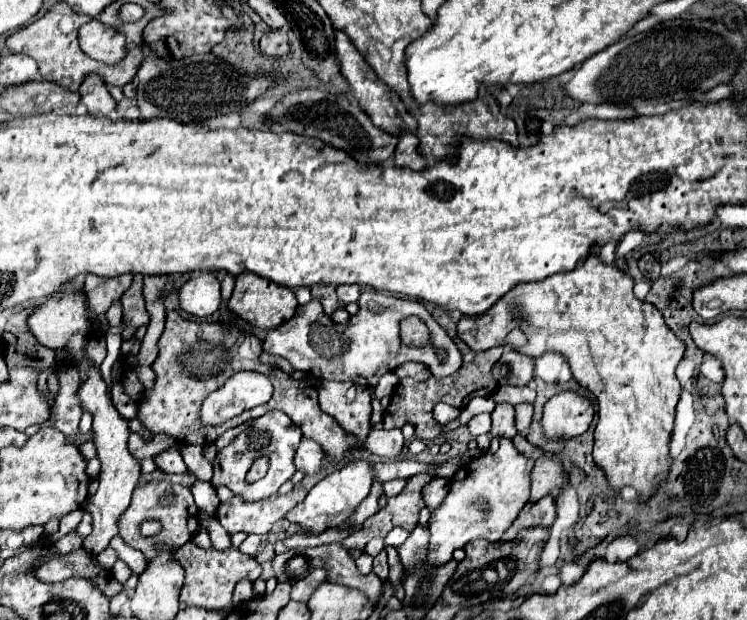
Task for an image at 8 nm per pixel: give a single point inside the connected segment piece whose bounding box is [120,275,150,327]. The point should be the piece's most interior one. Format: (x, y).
(132, 301)

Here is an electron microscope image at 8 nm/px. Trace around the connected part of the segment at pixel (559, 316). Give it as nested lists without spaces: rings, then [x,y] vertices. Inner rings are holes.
[[[598,245],[590,249],[590,257],[580,261],[574,271],[556,273],[534,283],[518,283],[484,315],[462,317],[458,323],[458,337],[472,351],[510,345],[514,351],[530,357],[540,357],[548,351],[564,355],[578,385],[596,395],[598,425],[594,431],[592,455],[594,463],[604,471],[608,485],[614,491],[634,487],[642,503],[658,493],[660,485],[654,485],[654,479],[658,477],[660,483],[664,483],[670,471],[668,445],[674,429],[676,403],[682,391],[676,379],[676,365],[684,357],[684,343],[664,323],[662,313],[658,313],[654,305],[646,303],[644,313],[644,303],[634,297],[632,277],[616,265],[604,265]]]

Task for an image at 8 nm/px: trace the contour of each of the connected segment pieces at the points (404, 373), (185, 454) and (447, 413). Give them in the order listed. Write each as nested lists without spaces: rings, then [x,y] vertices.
[[[418,363],[400,365],[394,373],[398,375],[398,379],[404,379],[404,377],[410,377],[414,381],[426,381],[428,379],[428,369],[424,365],[418,365]]]
[[[182,445],[180,451],[187,468],[202,481],[210,482],[213,477],[213,466],[204,457],[201,445]]]
[[[438,403],[438,405],[436,405],[436,421],[438,421],[440,425],[446,425],[448,421],[456,419],[458,415],[460,415],[460,409],[454,409],[454,407],[446,405],[446,403]]]

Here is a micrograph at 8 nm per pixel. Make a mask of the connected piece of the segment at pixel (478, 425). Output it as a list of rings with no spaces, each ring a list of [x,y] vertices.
[[[476,415],[476,417],[472,417],[470,419],[470,423],[468,423],[468,429],[470,429],[470,433],[474,435],[474,437],[478,437],[478,435],[482,435],[482,433],[488,433],[490,431],[490,415]]]

